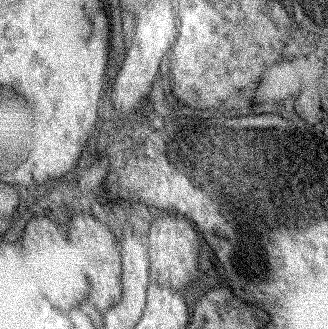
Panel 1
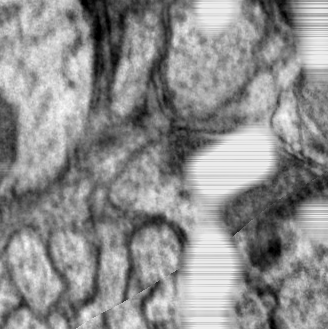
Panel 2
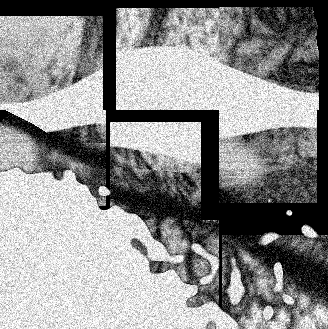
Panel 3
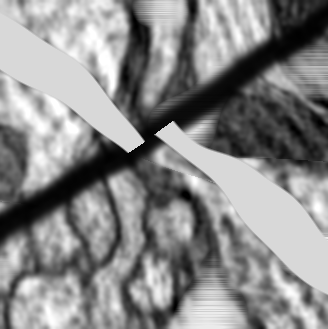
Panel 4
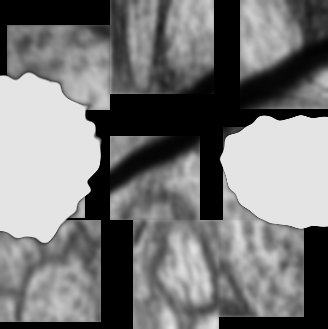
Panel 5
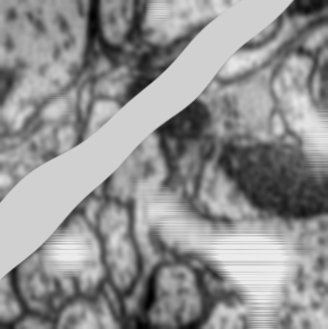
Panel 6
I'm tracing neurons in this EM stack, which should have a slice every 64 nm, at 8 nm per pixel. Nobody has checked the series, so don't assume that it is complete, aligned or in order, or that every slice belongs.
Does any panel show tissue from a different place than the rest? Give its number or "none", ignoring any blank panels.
none

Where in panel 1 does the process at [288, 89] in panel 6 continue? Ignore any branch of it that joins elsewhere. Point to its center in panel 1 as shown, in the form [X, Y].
[309, 105]

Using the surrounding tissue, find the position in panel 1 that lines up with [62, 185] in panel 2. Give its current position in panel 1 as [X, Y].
[77, 169]

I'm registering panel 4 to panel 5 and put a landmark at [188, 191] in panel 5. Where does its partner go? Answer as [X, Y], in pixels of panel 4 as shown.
[212, 194]

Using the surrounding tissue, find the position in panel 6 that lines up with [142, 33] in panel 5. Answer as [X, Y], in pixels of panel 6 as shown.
[115, 14]

